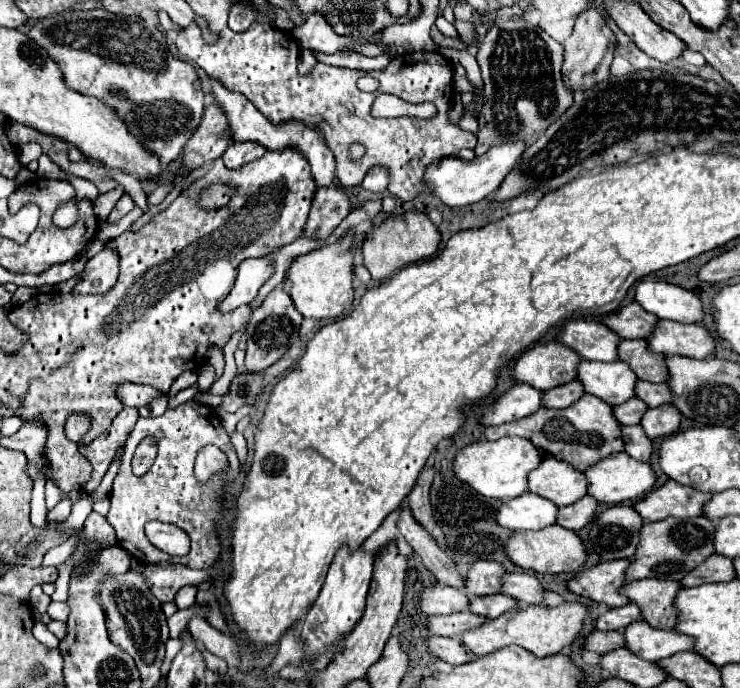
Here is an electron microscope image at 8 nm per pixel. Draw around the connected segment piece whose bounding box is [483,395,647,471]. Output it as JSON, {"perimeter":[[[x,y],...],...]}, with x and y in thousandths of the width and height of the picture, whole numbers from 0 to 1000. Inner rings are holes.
{"perimeter":[[[788,574],[782,583],[777,583],[766,594],[734,594],[731,592],[726,600],[707,606],[701,612],[680,615],[674,621],[658,621],[653,632],[661,641],[682,635],[682,632],[699,632],[699,635],[715,638],[726,653],[734,653],[736,658],[747,661],[755,670],[774,676],[782,685],[791,685],[796,676],[804,676],[807,670],[812,670],[812,664],[823,664],[828,658],[842,656],[836,615],[861,618],[872,597],[874,597],[874,589],[861,577],[826,592],[807,577]]]}

